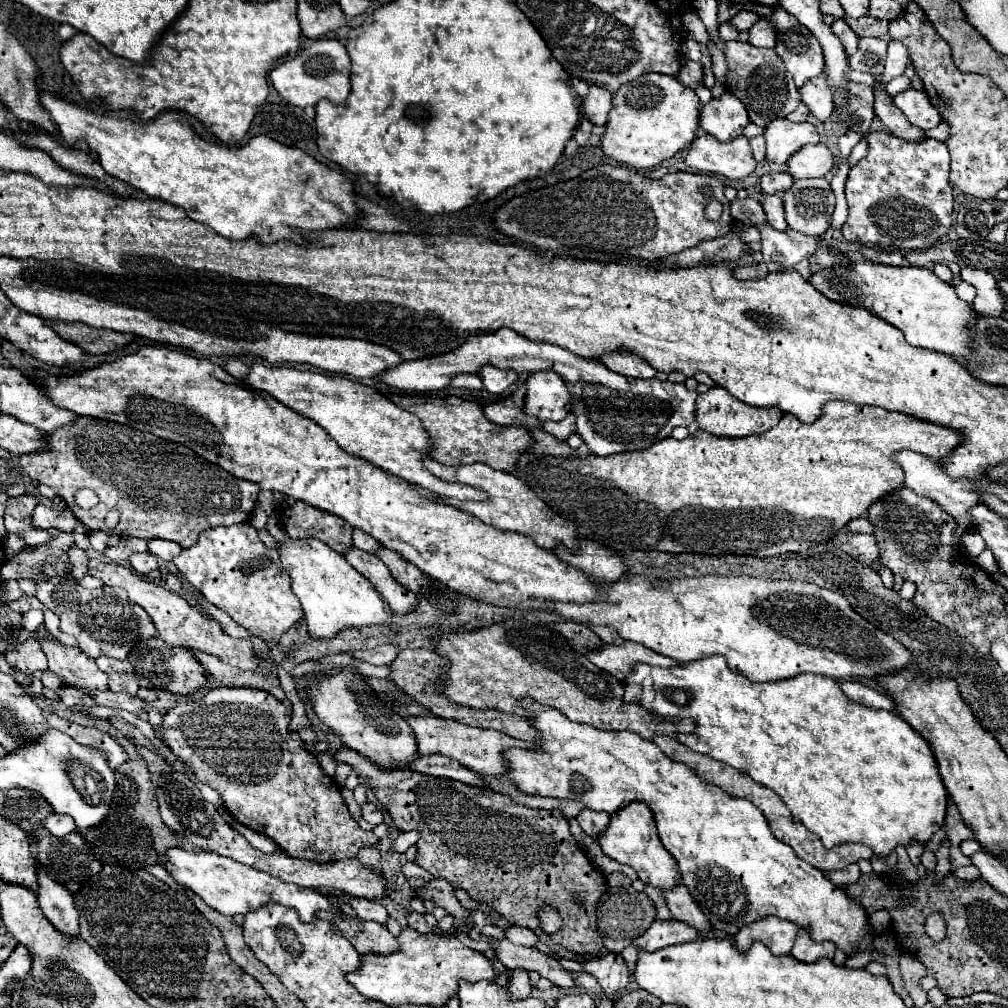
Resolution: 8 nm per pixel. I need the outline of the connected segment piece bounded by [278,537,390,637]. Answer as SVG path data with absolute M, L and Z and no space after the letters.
M286 537L278 545L280 569L292 579L292 591L300 599L312 637L334 637L344 627L390 623L390 609L374 585L358 573L340 553L318 539Z

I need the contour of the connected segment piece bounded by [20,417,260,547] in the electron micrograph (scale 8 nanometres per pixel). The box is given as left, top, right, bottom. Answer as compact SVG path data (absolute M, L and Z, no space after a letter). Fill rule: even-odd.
M78 417L72 425L58 427L54 433L48 433L46 445L48 447L44 451L20 455L22 469L32 481L52 487L56 495L60 495L66 501L68 509L76 515L76 519L92 531L100 529L110 535L142 537L142 539L160 537L160 539L174 541L182 547L190 547L192 543L196 543L196 537L200 535L200 531L206 531L208 527L248 521L254 509L256 497L260 493L260 487L256 487L256 483L236 479L234 475L226 473L218 465L204 461L200 455L196 455L194 451L190 451L180 443L166 441L152 433L142 433L126 425L118 425L118 423L110 423L94 417ZM82 487L96 491L100 499L100 503L88 511L78 507L74 499L76 491ZM112 509L120 513L120 521L116 529L108 529L104 521L106 513Z

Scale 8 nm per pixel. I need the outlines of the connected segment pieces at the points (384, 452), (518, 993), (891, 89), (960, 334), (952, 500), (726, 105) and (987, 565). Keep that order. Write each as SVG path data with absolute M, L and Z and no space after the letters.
M252 363L248 367L248 375L244 383L252 389L260 389L276 397L282 405L290 407L292 411L308 417L316 425L320 425L346 453L366 459L368 463L402 477L404 481L422 485L436 495L454 497L454 499L486 499L480 489L448 483L436 479L424 465L422 459L428 457L430 441L428 433L424 431L420 419L414 413L408 413L386 399L382 393L374 391L368 385L350 381L340 375L322 375L316 371L298 371L294 367L272 367L264 363Z
M514 971L508 983L510 995L516 999L526 999L532 993L532 985L528 981L528 973L526 971Z
M905 75L894 77L890 83L886 83L886 85L884 85L884 87L886 87L886 93L890 93L890 95L900 93L900 91L905 91L911 86L911 80Z
M852 263L850 271L820 269L808 279L822 295L832 301L860 305L880 319L898 327L906 341L916 347L952 355L960 361L968 359L974 349L980 313L956 295L956 287L938 279L926 267L888 267L878 263Z
M904 449L904 451L896 451L896 455L892 455L892 459L904 471L904 485L910 487L914 493L940 503L940 507L944 507L944 511L948 511L956 519L956 523L958 523L956 533L962 535L968 529L968 511L972 505L980 503L980 495L976 491L972 491L972 487L968 487L968 483L948 479L948 475L944 475L944 471L940 471L940 467L936 467L936 461L928 459L926 455Z
M722 93L700 111L700 127L724 143L740 137L748 123L746 107L732 93Z
M986 548L976 559L976 564L987 573L991 574L998 571L996 561L990 549Z

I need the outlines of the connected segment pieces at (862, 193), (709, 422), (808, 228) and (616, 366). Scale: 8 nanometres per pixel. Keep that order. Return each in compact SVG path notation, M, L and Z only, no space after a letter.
M870 131L866 135L870 145L868 155L850 169L846 181L846 199L848 199L848 221L842 227L842 235L848 241L862 245L872 245L892 251L914 251L928 249L940 237L944 237L952 225L954 209L954 187L950 185L950 153L944 143L934 139L924 139L924 143L904 143L888 131Z
M714 387L708 393L698 395L696 399L696 421L702 431L708 431L718 437L746 437L752 433L766 433L782 419L782 411L778 407L752 407L740 403L734 395L724 391L724 387Z
M796 179L784 193L788 227L804 235L824 235L834 211L834 193L826 179Z
M622 349L622 351L608 351L600 357L600 361L610 369L616 371L620 375L626 377L640 377L640 379L652 379L656 369L650 367L650 363L646 363L642 357L638 357L636 353Z

